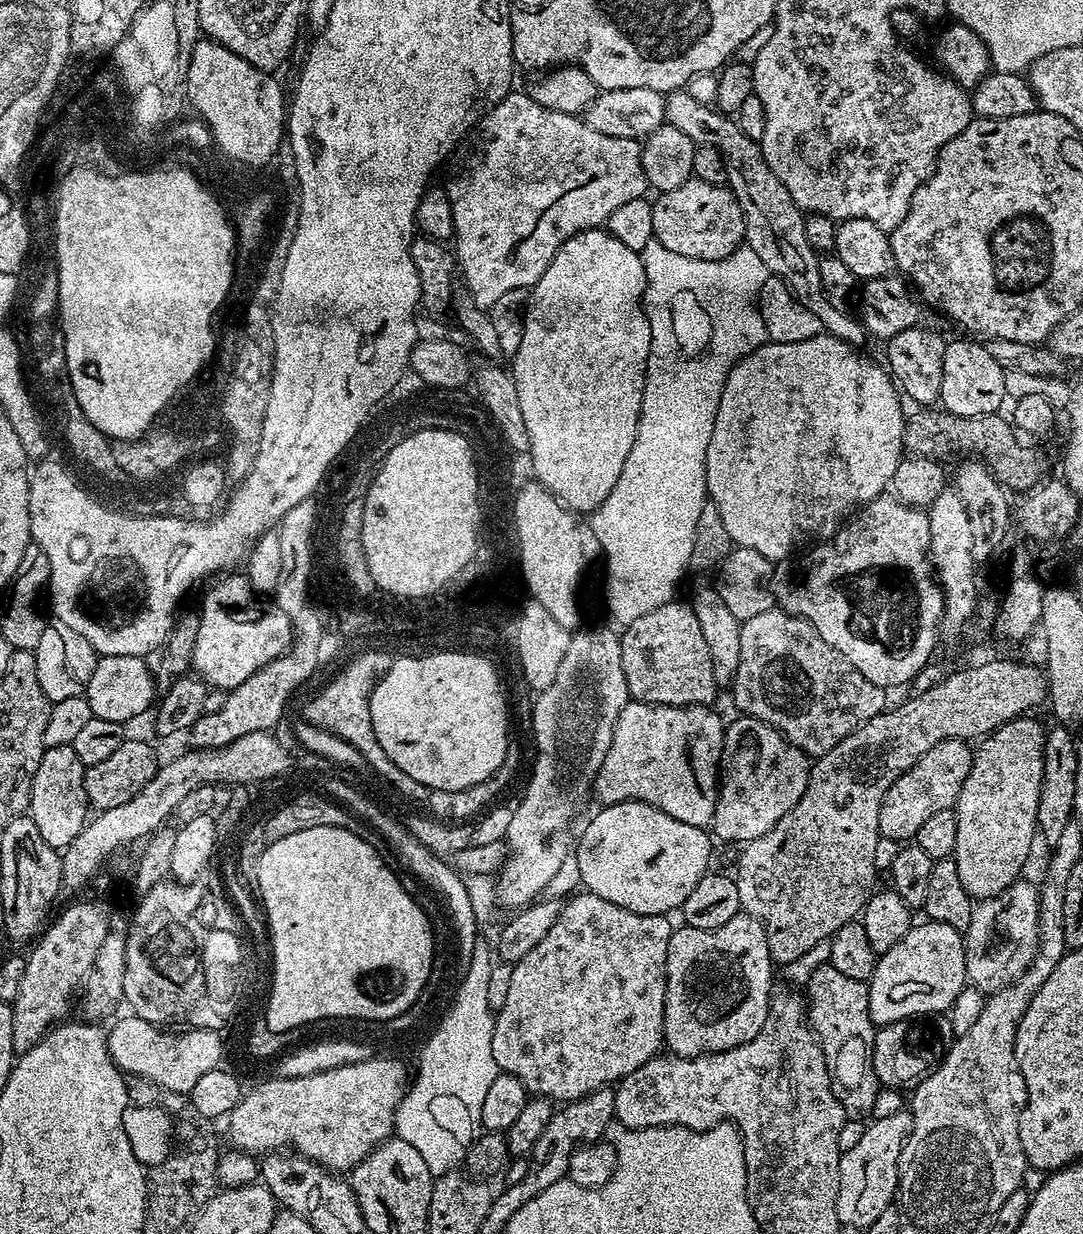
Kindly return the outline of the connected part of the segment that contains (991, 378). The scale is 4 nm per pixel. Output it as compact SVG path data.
M979 339L951 340L946 343L946 354L942 358L942 390L939 403L943 411L953 412L959 416L990 416L1001 411L1006 402L1004 376L1006 370L994 358L990 358L990 350Z

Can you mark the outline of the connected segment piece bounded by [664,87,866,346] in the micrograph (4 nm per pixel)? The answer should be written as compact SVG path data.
M687 87L678 88L665 95L664 118L667 124L674 126L674 130L682 130L682 134L686 134L697 146L716 148L722 154L726 166L726 186L734 194L744 215L744 239L747 248L754 250L754 254L758 254L758 258L762 258L762 262L771 275L788 283L790 290L798 298L798 302L802 302L802 306L806 306L806 310L810 310L810 314L814 314L814 318L818 318L821 329L827 335L838 338L847 344L860 346L864 336L866 337L866 329L855 315L847 316L849 313L845 309L830 306L830 298L826 298L826 294L822 290L822 274L818 274L820 256L812 249L810 242L806 242L805 213L794 202L794 198L790 198L786 186L782 186L782 182L778 182L774 170L770 170L770 166L764 161L759 143L746 138L746 134L742 134L740 125L731 115L717 110L712 104L696 101L688 93Z

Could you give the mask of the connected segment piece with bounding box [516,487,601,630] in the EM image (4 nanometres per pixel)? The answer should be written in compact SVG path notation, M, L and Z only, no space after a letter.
M535 487L525 488L524 492L520 493L516 516L520 520L520 536L523 537L525 571L531 580L526 588L527 595L546 606L548 613L558 622L562 622L562 626L575 629L575 624L580 620L580 579L583 578L584 571L595 560L597 563L601 555L600 543L594 530L591 527L584 532L577 529L576 525L570 522L567 513L563 513L551 497L545 496L540 488Z

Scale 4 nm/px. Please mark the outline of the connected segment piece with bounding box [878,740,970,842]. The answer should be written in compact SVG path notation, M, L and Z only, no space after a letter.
M943 740L938 746L926 750L926 754L922 754L918 762L910 766L910 770L902 773L888 787L884 799L880 801L878 826L881 837L885 841L911 841L926 818L938 814L938 810L952 808L962 788L969 763L970 748L963 740Z

